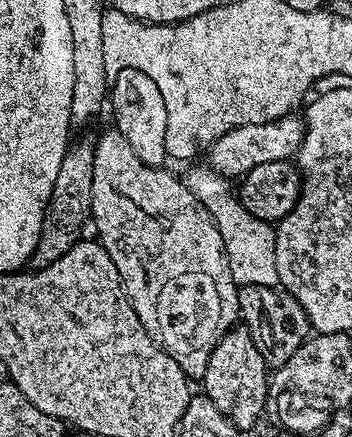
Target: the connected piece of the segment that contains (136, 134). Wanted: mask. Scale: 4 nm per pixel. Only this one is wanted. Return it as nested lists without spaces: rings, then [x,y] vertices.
[[[136,68],[121,70],[109,88],[109,108],[115,111],[114,127],[119,129],[129,146],[133,146],[137,158],[154,168],[160,167],[168,159],[168,154],[165,148],[165,103],[157,90],[157,82]]]

